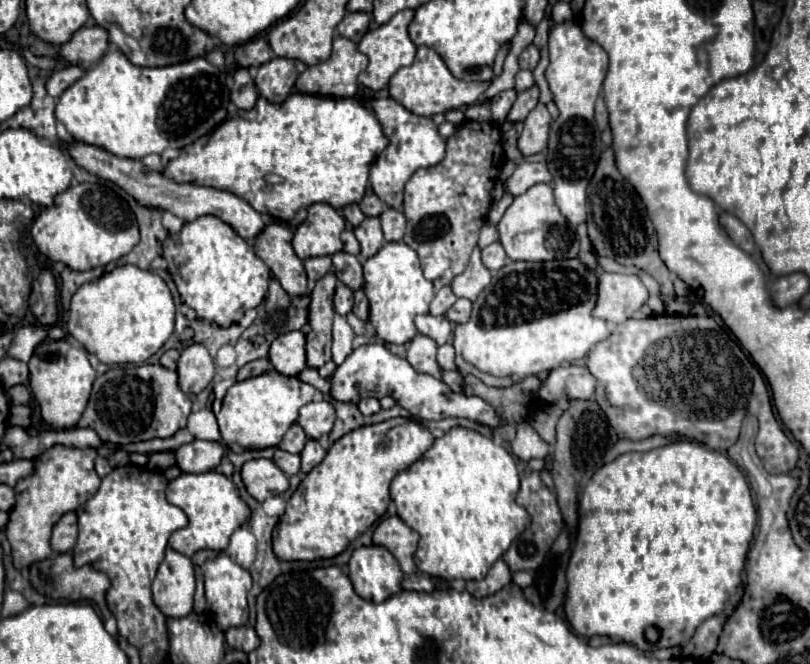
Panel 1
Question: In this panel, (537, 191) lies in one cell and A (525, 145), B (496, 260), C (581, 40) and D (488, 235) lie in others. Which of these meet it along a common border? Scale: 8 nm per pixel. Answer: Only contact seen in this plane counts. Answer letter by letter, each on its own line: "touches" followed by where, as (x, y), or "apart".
A: apart
B: touches (503, 248)
C: touches (559, 209)
D: touches (497, 233)

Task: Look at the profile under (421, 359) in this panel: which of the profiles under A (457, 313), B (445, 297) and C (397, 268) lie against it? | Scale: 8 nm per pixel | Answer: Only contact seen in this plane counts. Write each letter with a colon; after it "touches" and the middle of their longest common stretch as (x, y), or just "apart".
A: apart
B: apart
C: touches (410, 340)

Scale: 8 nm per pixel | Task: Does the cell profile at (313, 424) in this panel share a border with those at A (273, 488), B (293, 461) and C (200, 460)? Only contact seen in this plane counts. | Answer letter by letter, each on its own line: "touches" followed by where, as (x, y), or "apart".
A: apart
B: apart
C: apart

